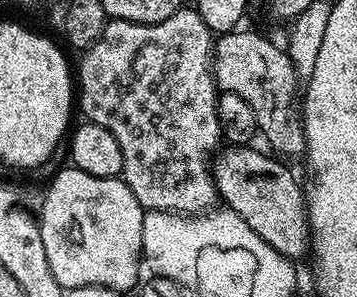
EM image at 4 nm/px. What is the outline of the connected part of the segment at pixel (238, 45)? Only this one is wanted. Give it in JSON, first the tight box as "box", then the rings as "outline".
{"box":[213,30,305,160],"outline":[[[245,30],[216,36],[213,79],[221,91],[239,93],[239,97],[251,105],[260,138],[269,142],[268,150],[274,156],[300,160],[305,154],[305,127],[301,123],[302,108],[299,106],[299,80],[295,65],[291,65],[291,57],[284,46],[276,47],[267,36]]]}

